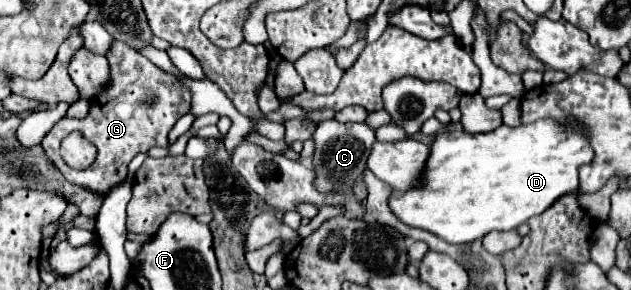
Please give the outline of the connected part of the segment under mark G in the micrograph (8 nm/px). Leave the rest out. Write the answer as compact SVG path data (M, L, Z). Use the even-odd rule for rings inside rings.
M113 41L113 48L111 54L107 54L107 60L111 66L111 86L91 100L87 118L61 118L41 142L47 156L55 162L55 166L69 182L87 186L97 194L103 194L111 186L123 182L123 178L127 176L127 166L137 156L137 152L147 152L153 146L167 146L169 130L183 114L189 112L191 106L187 88L183 88L183 84L179 84L175 76L159 70L153 62L149 62L137 50L127 48L123 42ZM73 130L81 132L97 148L95 162L85 170L69 168L59 154L59 142Z

